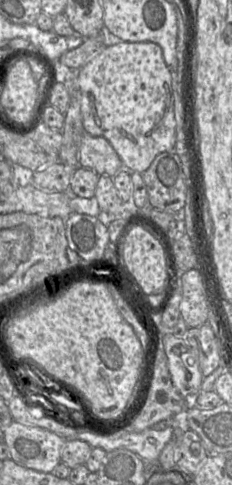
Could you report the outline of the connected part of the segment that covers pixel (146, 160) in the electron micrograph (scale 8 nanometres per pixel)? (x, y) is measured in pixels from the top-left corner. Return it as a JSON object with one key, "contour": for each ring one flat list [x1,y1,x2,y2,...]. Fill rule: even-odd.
{"contour":[[111,41,106,44,79,69,78,90,84,130,108,140,126,170,142,174,157,155,174,151,172,76,156,43]]}

